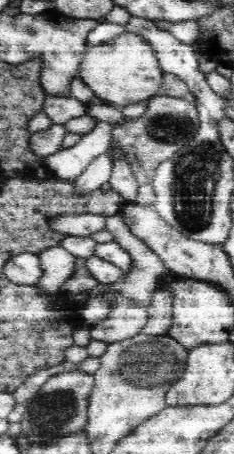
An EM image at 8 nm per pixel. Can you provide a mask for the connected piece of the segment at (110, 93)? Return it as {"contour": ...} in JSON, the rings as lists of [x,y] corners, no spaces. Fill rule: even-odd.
{"contour":[[[125,31],[111,42],[88,45],[82,56],[79,77],[95,93],[96,101],[122,109],[155,97],[161,89],[163,73],[153,47],[142,37]]]}

